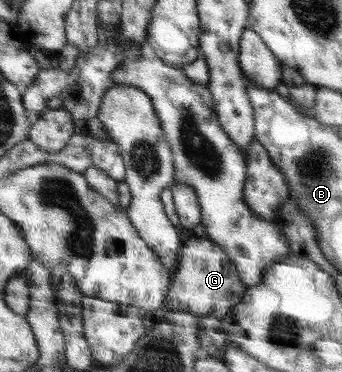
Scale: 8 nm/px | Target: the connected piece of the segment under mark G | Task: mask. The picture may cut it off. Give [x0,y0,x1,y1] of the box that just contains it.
[163,234,247,319]

